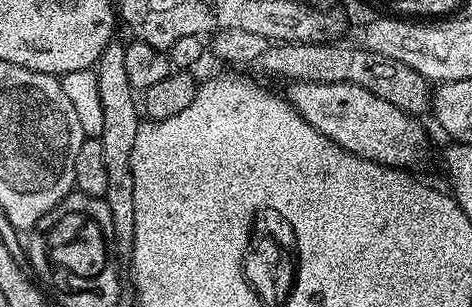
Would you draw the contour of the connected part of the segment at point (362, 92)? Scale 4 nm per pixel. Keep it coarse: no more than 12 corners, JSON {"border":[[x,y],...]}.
{"border":[[356,83],[285,98],[341,149],[411,169],[420,120]]}

